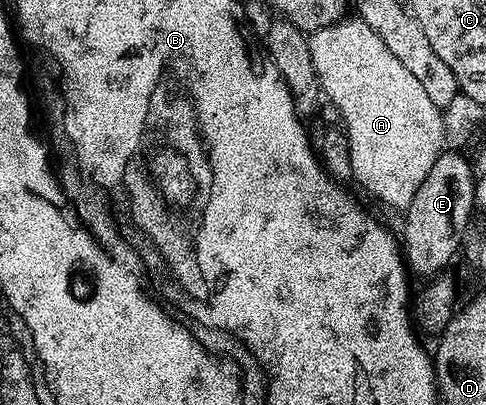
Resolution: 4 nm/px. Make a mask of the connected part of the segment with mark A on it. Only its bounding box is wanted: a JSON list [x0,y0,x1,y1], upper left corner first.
[308,17,436,209]

